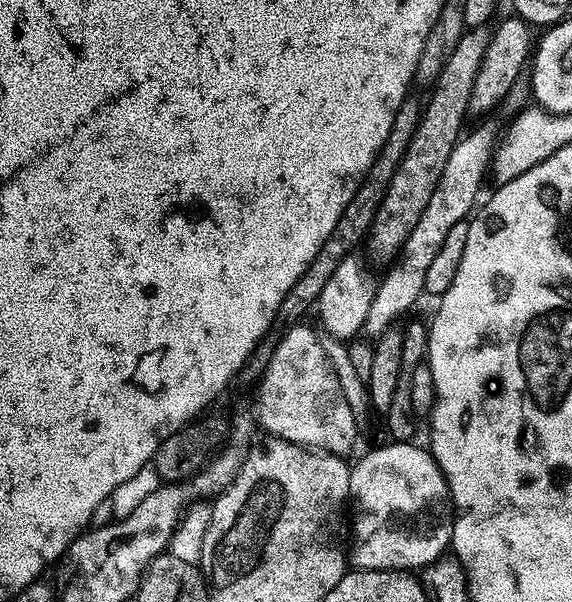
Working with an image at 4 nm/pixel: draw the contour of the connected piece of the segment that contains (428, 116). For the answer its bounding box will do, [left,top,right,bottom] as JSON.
[367,27,491,257]

